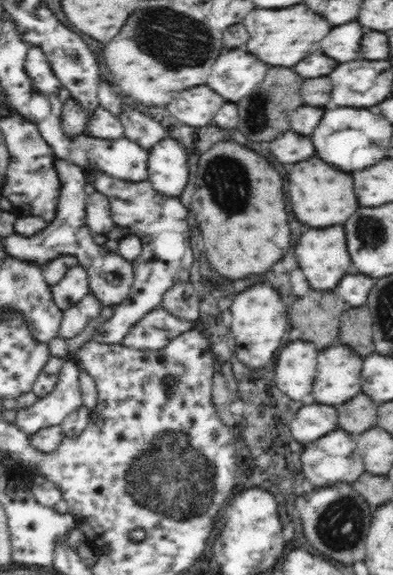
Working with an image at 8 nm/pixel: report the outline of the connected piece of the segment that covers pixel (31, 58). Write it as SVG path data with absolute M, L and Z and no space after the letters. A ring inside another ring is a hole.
M30 46L24 68L33 82L33 88L41 95L59 94L60 89L62 89L61 80L53 73L51 64L41 48Z

